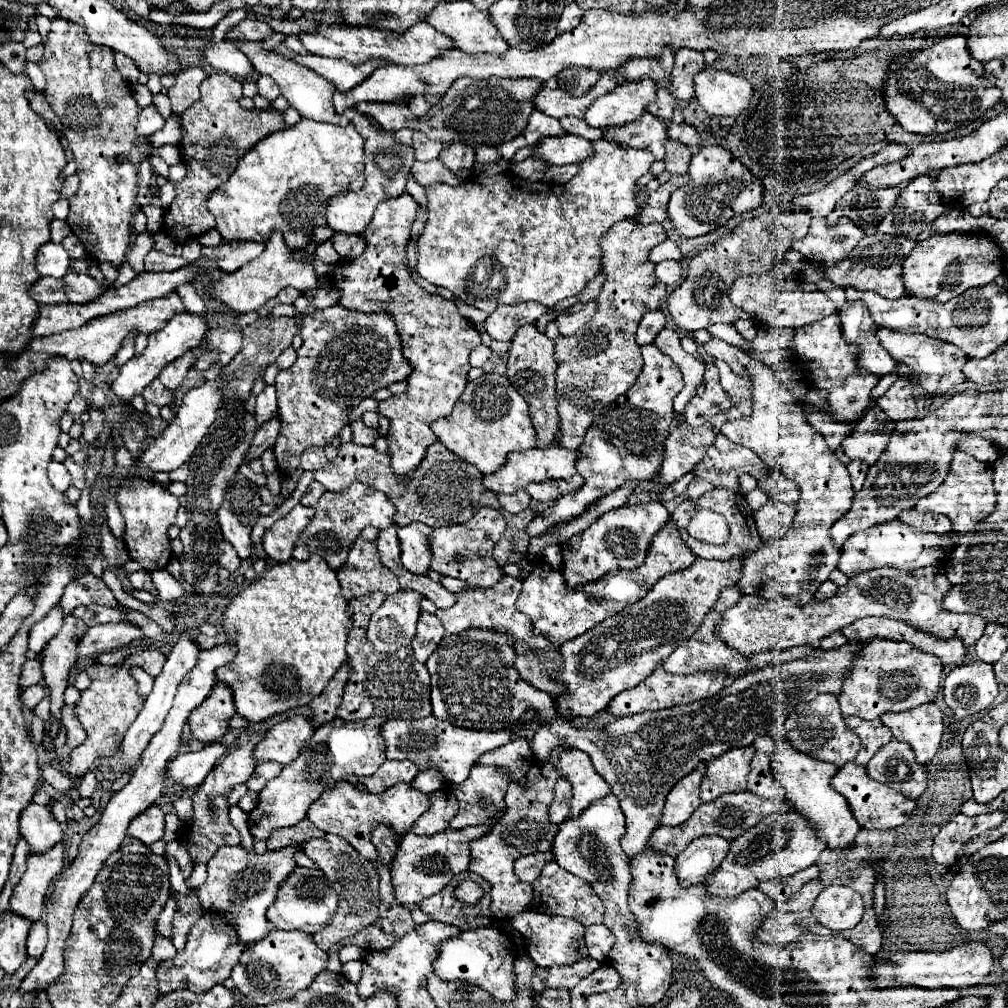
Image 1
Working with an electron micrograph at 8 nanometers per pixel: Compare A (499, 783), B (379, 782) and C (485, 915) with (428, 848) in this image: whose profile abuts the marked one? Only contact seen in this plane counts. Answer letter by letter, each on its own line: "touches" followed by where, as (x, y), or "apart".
A: touches (469, 825)
B: apart
C: touches (443, 887)

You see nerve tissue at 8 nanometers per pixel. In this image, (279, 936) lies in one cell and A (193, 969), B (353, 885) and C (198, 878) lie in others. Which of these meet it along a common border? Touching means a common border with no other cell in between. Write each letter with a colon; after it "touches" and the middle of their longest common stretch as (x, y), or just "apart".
A: touches (236, 962)
B: touches (317, 945)
C: apart

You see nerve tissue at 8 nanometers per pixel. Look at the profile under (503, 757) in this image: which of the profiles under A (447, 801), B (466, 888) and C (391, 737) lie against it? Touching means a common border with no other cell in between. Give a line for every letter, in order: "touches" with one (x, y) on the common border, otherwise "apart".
A: apart
B: apart
C: touches (493, 749)

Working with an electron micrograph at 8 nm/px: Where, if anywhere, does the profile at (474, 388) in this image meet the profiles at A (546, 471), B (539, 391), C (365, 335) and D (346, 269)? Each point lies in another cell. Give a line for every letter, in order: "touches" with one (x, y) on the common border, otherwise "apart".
A: touches (506, 458)
B: touches (526, 403)
C: apart
D: touches (446, 414)

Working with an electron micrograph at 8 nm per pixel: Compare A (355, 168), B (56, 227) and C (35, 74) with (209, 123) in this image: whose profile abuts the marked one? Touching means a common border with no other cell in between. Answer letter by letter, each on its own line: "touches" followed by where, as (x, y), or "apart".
A: touches (230, 175)
B: apart
C: apart

